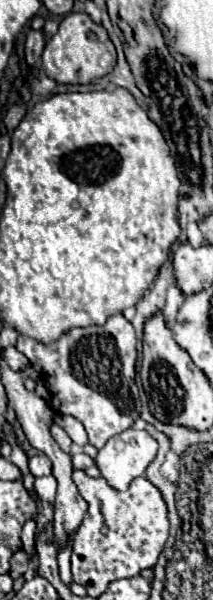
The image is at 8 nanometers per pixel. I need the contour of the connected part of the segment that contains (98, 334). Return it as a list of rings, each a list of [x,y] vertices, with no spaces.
[[[114,315],[106,321],[102,327],[82,327],[82,329],[70,329],[64,333],[56,343],[44,345],[32,337],[18,337],[16,349],[28,357],[30,365],[40,373],[44,385],[50,391],[50,405],[56,413],[62,415],[72,415],[76,417],[86,433],[88,433],[88,443],[94,445],[96,449],[102,449],[102,445],[126,431],[138,417],[140,417],[140,397],[138,397],[138,387],[136,387],[136,333],[130,321],[124,319],[124,315]]]

